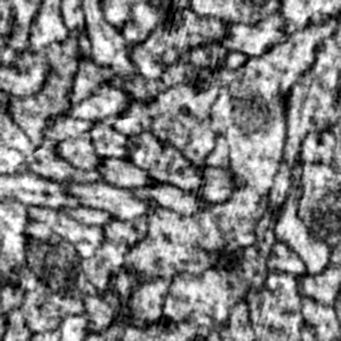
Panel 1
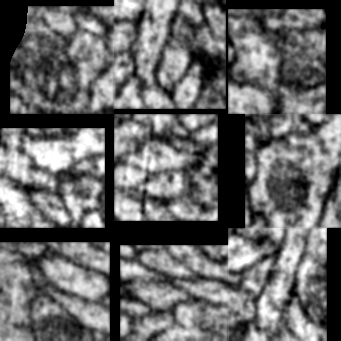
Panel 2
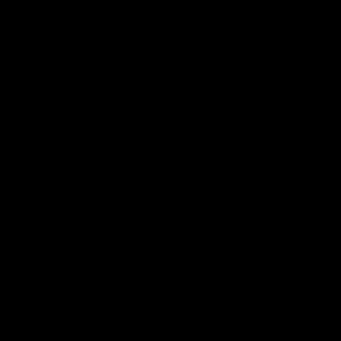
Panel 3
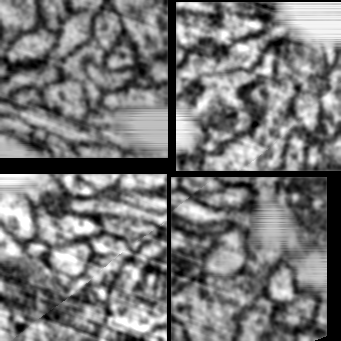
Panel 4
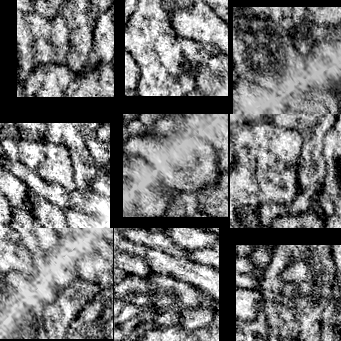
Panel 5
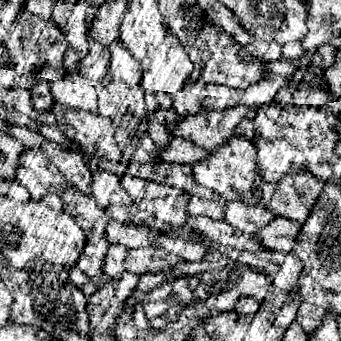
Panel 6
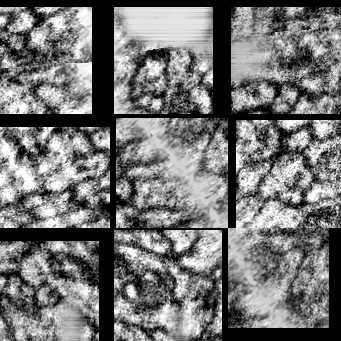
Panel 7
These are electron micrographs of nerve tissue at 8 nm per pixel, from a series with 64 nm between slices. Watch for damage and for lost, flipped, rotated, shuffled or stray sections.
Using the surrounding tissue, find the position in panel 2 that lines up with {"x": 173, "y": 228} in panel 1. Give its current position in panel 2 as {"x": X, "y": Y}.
{"x": 197, "y": 318}

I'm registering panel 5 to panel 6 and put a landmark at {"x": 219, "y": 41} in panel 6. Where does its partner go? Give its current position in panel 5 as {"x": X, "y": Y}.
{"x": 220, "y": 56}

